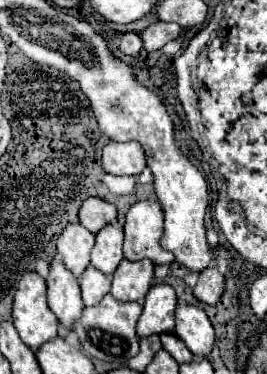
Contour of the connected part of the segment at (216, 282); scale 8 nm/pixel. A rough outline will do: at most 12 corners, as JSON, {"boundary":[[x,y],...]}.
{"boundary":[[218,268],[202,270],[194,296],[204,304],[216,304],[224,276]]}

